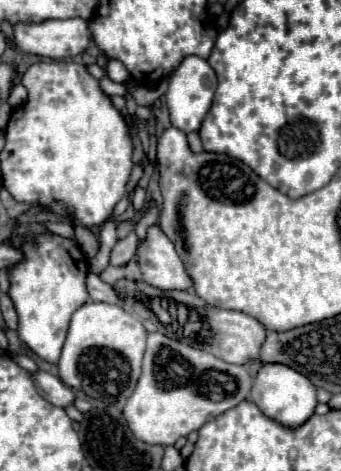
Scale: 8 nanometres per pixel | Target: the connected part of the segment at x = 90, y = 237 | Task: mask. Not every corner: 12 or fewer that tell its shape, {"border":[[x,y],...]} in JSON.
{"border":[[74,223],[74,235],[86,257],[100,251],[100,239],[92,227]]}

